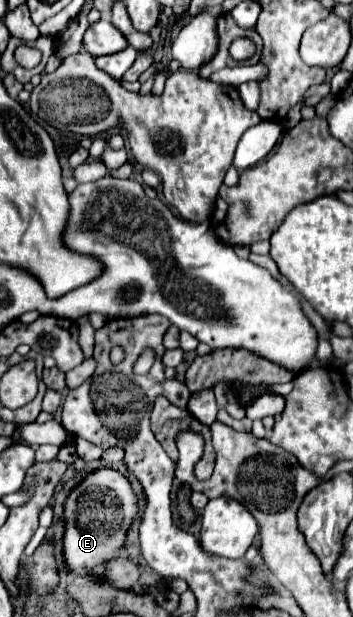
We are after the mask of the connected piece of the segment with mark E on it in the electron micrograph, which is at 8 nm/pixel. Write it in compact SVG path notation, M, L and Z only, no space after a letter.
M100 468L86 476L86 480L70 492L64 508L64 554L68 568L92 570L94 566L100 566L106 560L120 556L126 532L136 518L136 512L136 494L130 482L120 472L112 468Z

